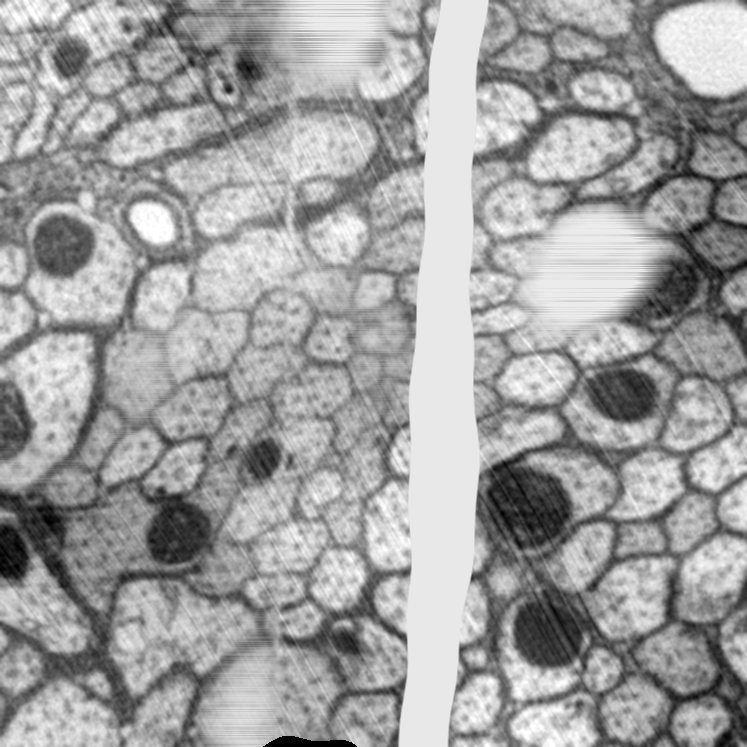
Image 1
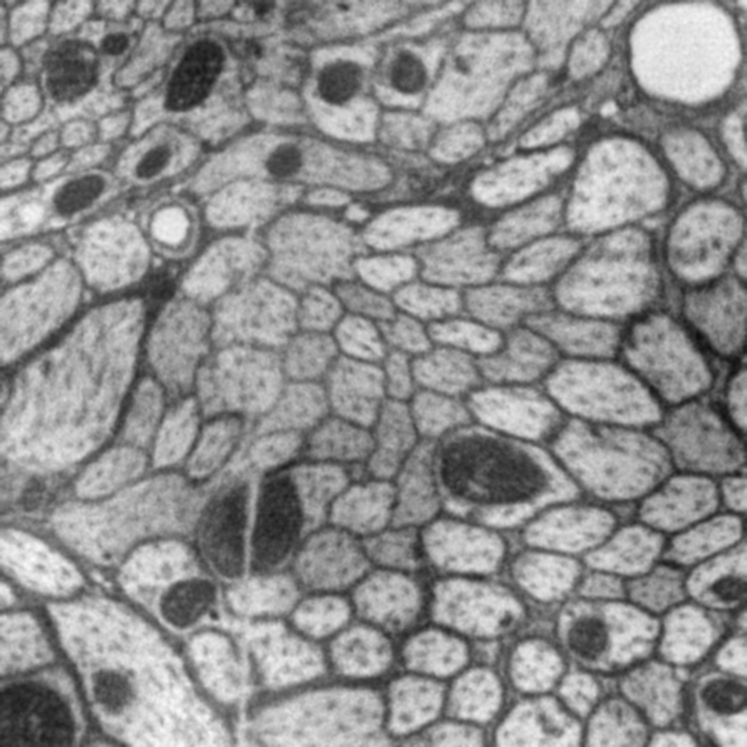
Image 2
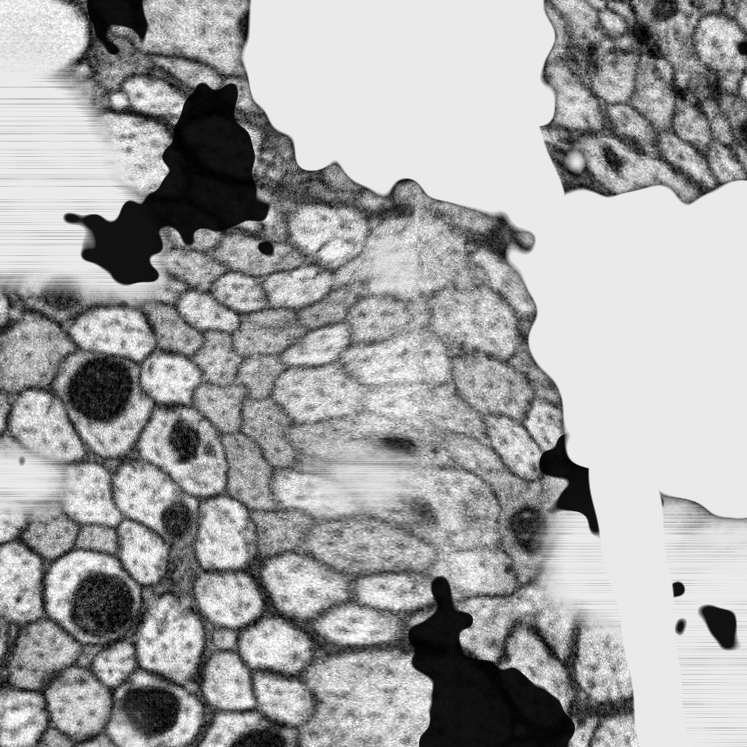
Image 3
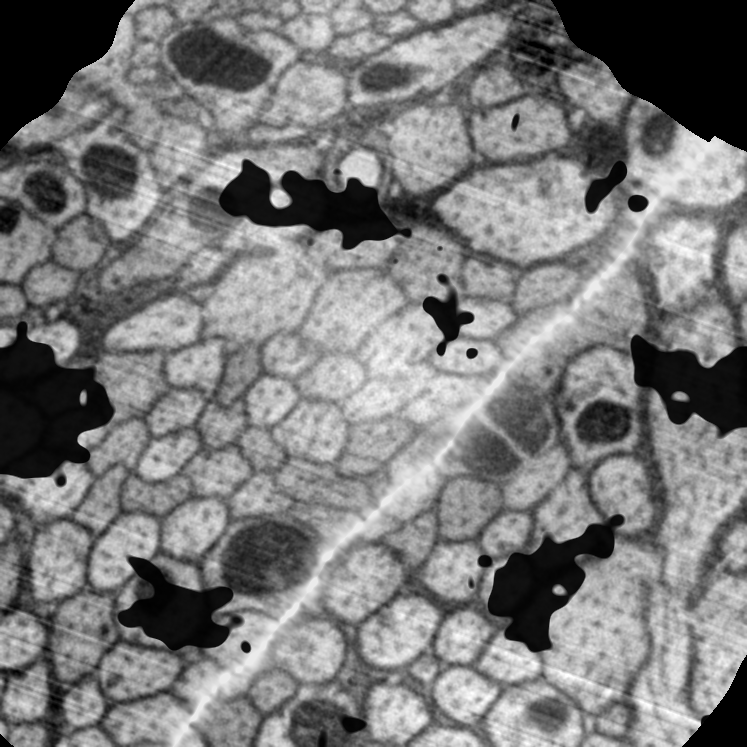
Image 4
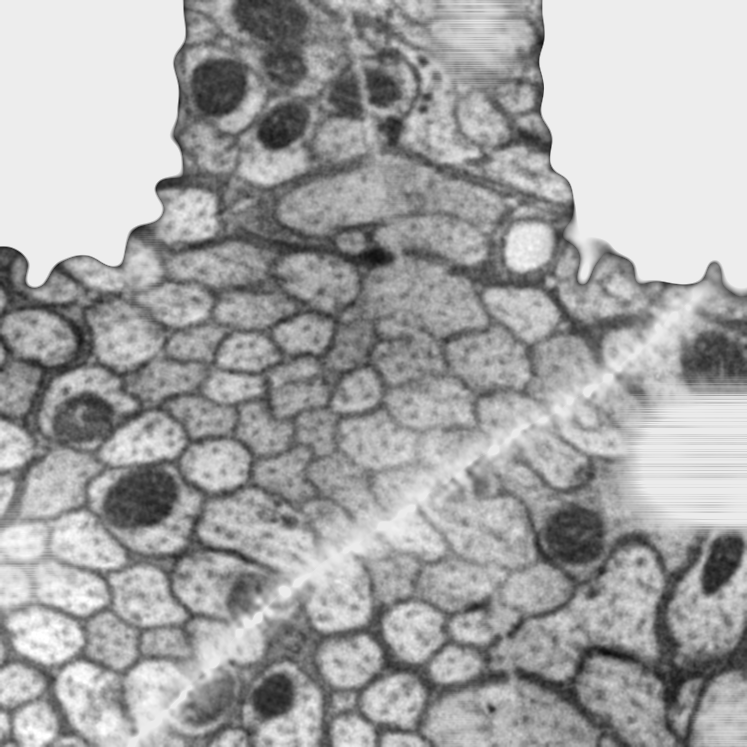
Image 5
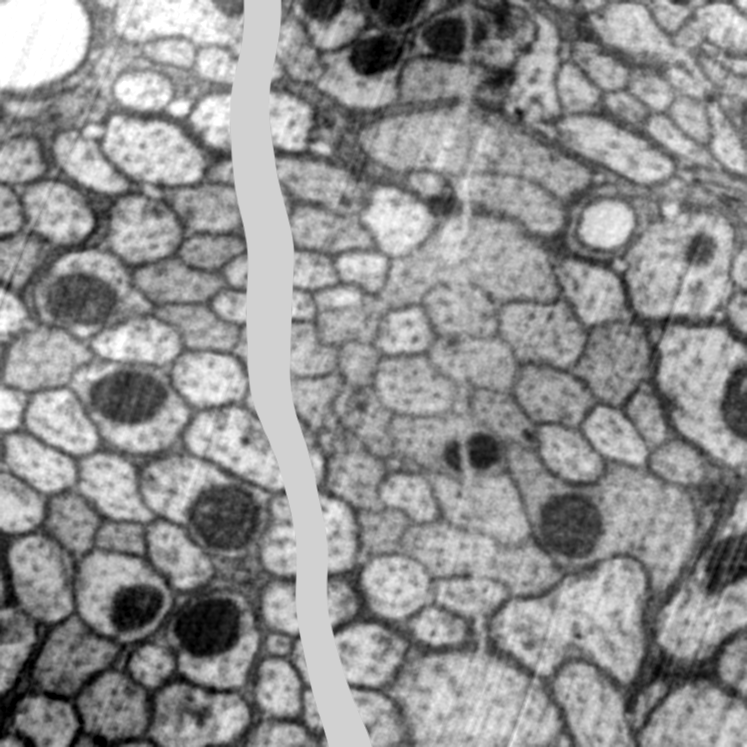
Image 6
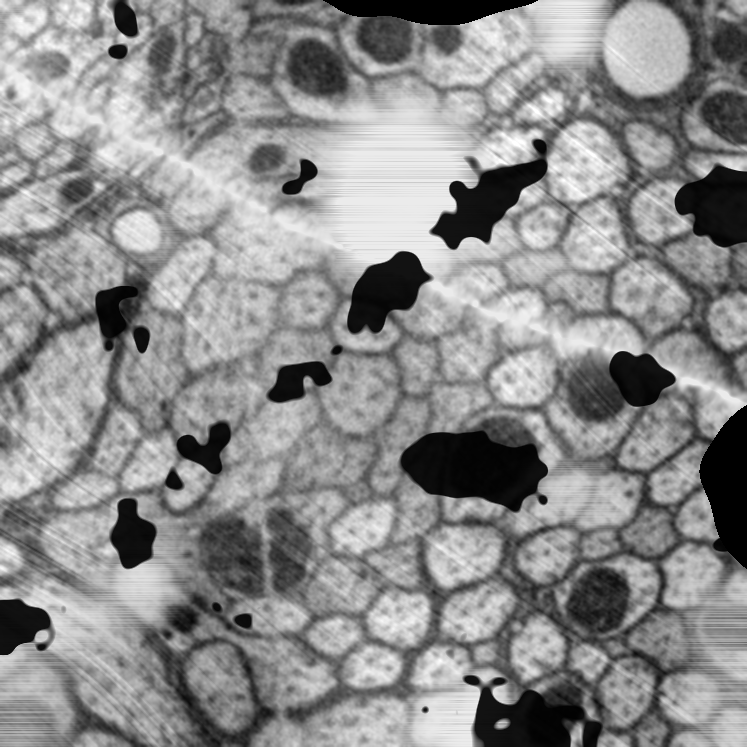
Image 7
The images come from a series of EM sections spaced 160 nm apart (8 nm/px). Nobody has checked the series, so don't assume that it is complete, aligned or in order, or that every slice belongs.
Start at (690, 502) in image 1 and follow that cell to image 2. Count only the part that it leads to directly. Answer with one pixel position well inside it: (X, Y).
(660, 591)

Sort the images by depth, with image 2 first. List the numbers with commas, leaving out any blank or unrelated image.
2, 4, 7, 3, 5, 6, 1

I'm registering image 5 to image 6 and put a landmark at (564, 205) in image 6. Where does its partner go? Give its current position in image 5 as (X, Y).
(492, 233)

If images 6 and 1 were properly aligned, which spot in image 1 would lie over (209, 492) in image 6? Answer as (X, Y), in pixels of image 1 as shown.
(553, 482)

